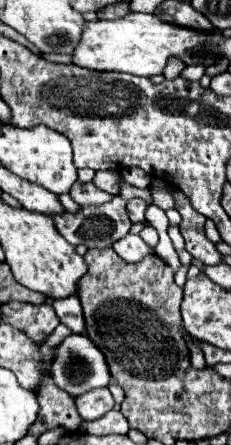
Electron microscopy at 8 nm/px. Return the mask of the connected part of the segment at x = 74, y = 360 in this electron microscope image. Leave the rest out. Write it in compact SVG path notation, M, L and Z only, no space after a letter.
M69 334L59 346L51 348L51 364L49 366L51 366L53 382L61 390L69 392L73 398L85 394L93 388L107 386L111 382L111 372L109 372L109 366L105 362L103 352L85 334Z

